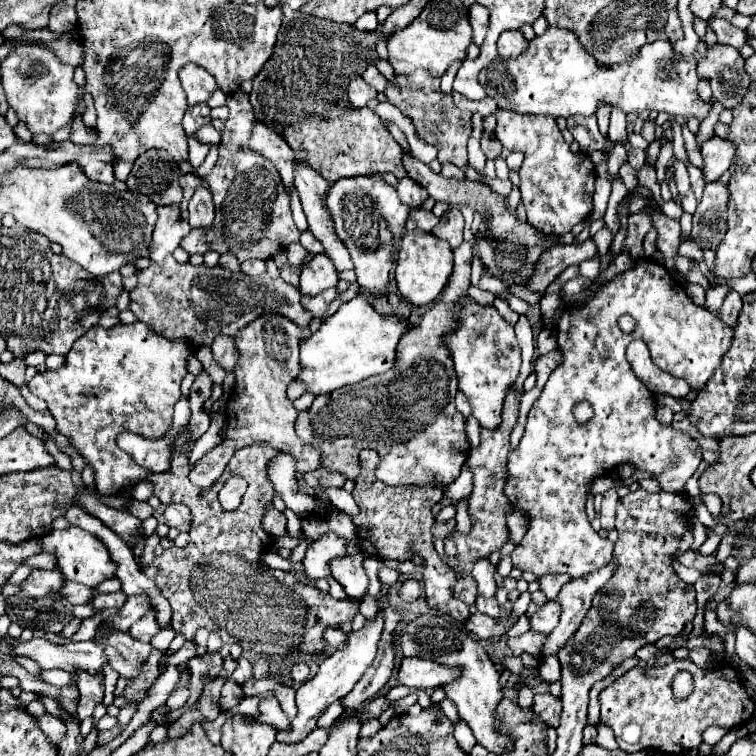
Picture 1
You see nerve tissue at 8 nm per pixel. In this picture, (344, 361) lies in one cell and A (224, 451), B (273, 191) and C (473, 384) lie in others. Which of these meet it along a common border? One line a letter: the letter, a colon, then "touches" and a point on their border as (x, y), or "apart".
A: touches (300, 355)
B: apart
C: apart

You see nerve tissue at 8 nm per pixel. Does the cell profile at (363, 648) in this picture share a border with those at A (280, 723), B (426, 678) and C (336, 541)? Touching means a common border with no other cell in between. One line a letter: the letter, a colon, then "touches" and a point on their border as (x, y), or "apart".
A: touches (285, 729)
B: apart
C: apart

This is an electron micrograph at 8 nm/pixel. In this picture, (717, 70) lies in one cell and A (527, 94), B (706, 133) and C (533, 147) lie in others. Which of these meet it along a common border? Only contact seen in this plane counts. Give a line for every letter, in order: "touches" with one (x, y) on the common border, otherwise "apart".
A: touches (696, 71)
B: touches (721, 103)
C: apart

